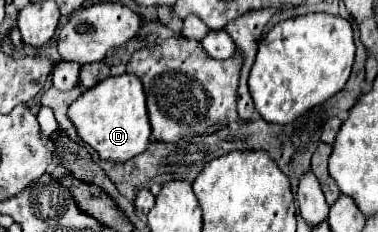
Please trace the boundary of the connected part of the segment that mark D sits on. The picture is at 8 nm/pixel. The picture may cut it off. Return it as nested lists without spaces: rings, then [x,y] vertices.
[[[134,74],[110,76],[98,82],[98,86],[86,90],[78,100],[72,102],[68,116],[76,124],[80,138],[92,146],[102,160],[124,162],[144,152],[150,144],[152,126],[148,120],[146,96],[142,82]]]

